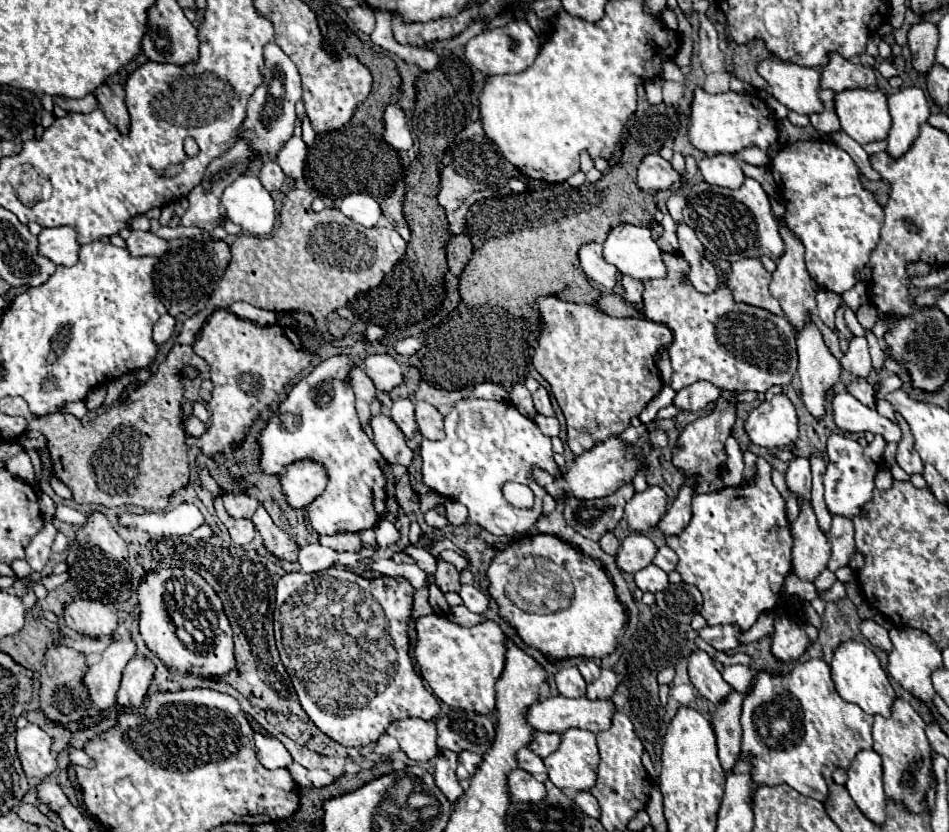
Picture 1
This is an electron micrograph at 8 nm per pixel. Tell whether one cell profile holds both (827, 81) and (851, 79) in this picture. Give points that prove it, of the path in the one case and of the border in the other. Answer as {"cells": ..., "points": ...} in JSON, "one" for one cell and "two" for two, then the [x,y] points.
{"cells":"one","points":[[839,80]]}

